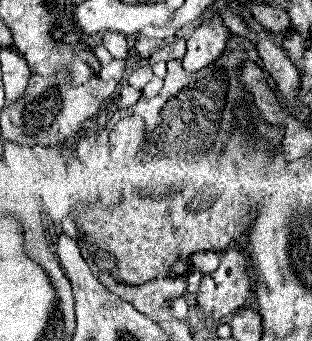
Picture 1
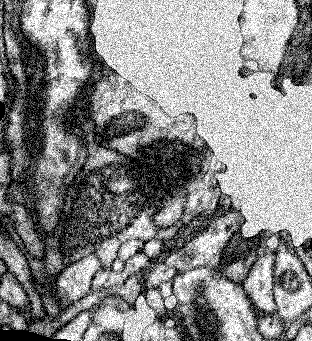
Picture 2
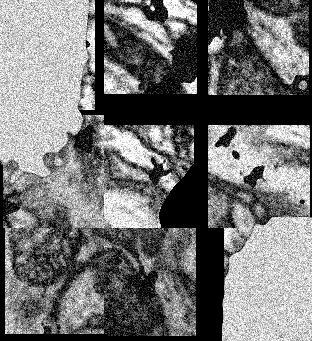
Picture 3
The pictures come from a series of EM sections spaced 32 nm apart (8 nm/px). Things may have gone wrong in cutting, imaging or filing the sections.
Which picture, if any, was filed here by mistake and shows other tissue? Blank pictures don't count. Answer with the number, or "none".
none

